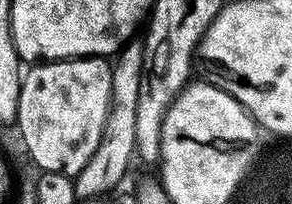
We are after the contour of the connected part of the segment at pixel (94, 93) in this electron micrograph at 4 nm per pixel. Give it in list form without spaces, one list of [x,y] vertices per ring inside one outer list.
[[[74,57],[41,61],[30,67],[21,76],[16,130],[21,130],[25,151],[37,169],[76,176],[78,164],[69,163],[69,158],[88,137],[89,130],[105,121],[111,101],[112,66],[101,57]]]

